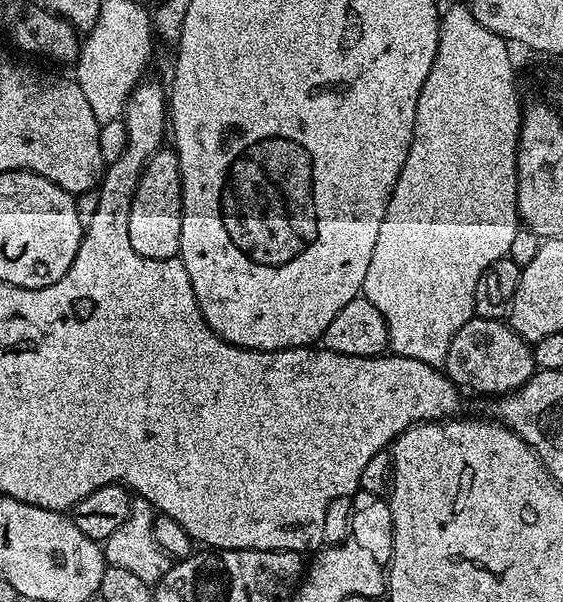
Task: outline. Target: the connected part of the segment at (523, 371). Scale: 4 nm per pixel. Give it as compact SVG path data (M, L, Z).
M475 315L450 341L444 363L445 374L459 389L468 387L479 395L495 395L494 397L509 395L535 375L537 368L531 348L530 342L512 330L508 322L483 319Z

